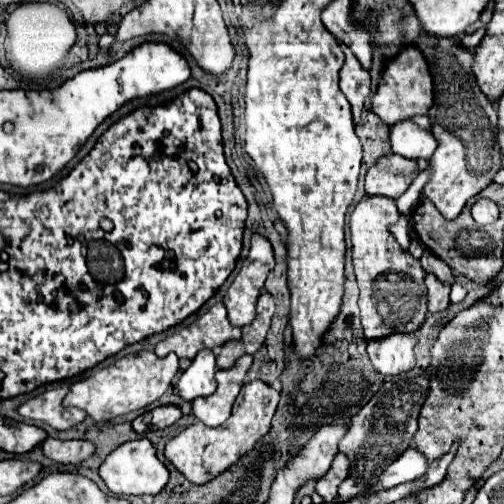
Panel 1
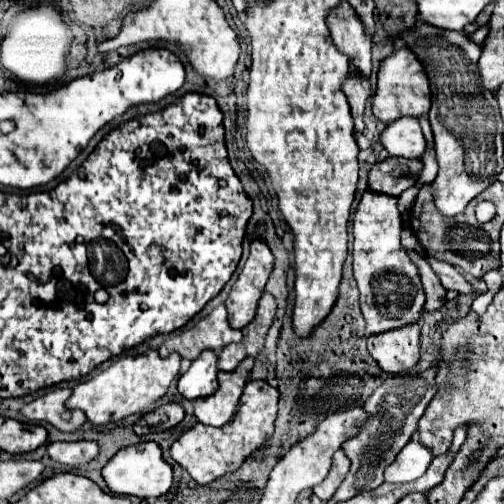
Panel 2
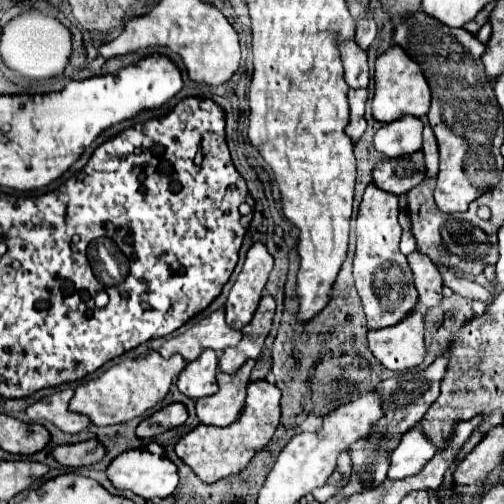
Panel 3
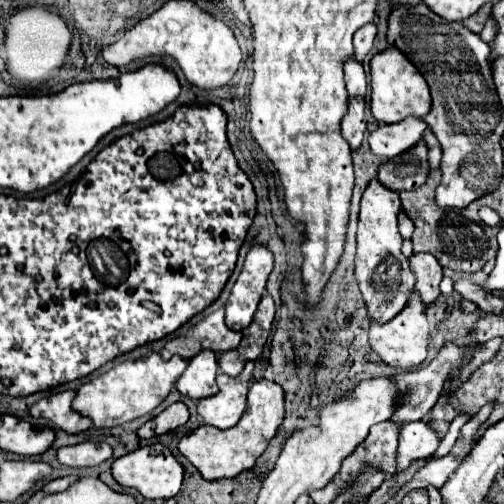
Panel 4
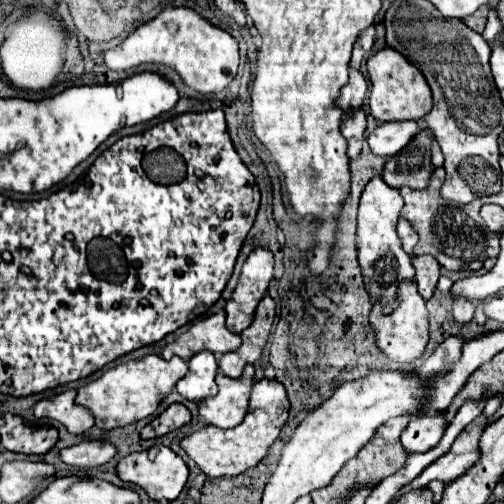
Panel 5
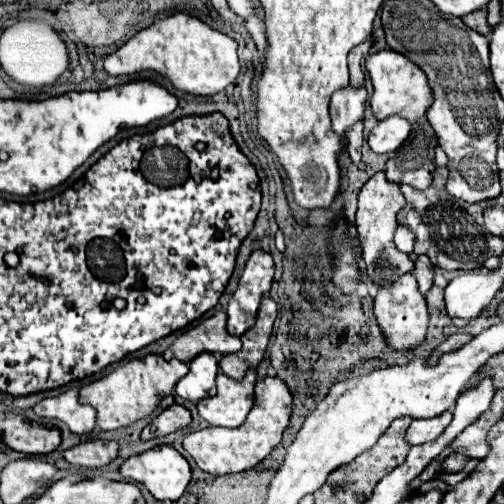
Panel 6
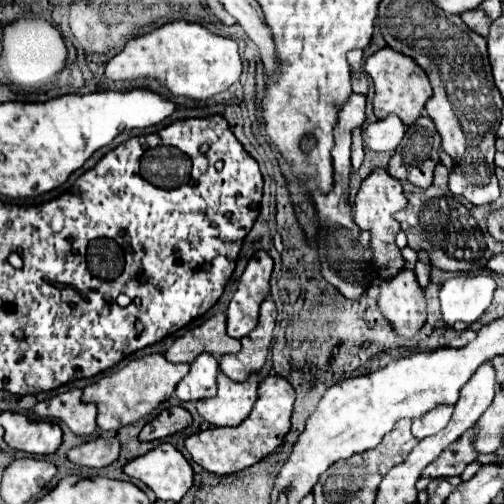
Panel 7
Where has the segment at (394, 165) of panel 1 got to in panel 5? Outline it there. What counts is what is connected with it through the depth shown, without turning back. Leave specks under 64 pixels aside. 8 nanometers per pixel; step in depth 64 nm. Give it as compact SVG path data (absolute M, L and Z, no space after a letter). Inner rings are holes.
M422 128L412 138L408 148L402 148L396 156L392 156L382 172L382 178L392 188L410 186L414 190L422 190L428 186L434 166L430 162L430 146L432 134L428 128Z

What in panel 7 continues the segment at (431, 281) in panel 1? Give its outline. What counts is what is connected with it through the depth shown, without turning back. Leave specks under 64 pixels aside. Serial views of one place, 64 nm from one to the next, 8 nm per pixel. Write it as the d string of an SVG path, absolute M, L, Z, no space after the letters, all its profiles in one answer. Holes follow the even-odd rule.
M418 250L418 262L416 262L416 278L418 278L418 284L422 288L428 286L428 280L430 280L430 260L428 260L428 254L424 250Z

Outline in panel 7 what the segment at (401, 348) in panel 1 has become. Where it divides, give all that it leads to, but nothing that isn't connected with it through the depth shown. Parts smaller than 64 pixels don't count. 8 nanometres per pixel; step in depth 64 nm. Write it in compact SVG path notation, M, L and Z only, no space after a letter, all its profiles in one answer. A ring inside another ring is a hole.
M406 268L392 280L380 282L378 308L400 336L414 336L414 332L426 320L426 300L424 290L420 288L412 270Z

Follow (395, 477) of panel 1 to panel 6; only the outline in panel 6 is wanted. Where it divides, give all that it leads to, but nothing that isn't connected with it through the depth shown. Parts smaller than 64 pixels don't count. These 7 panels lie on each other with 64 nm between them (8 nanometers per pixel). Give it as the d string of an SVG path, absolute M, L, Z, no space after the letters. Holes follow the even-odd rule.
M442 412L440 416L434 418L426 418L426 420L412 420L410 428L408 428L408 442L410 444L424 444L434 440L436 436L440 436L444 432L444 428L450 424L452 420L452 412Z

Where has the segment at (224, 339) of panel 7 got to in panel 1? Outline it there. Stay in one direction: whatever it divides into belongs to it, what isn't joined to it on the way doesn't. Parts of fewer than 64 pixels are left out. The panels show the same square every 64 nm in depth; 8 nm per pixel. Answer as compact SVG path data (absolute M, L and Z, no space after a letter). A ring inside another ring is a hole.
M222 302L214 304L206 314L202 314L196 322L186 328L180 328L172 336L164 338L156 346L156 354L164 358L174 352L178 358L194 358L204 348L220 348L230 340L240 340L240 328L232 326L226 316L226 308Z

